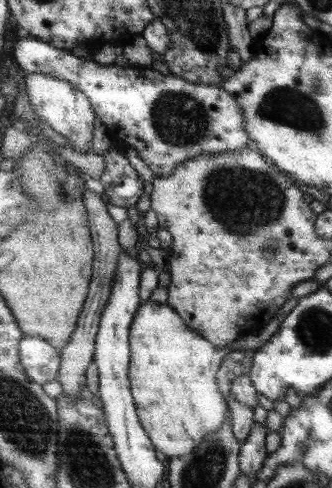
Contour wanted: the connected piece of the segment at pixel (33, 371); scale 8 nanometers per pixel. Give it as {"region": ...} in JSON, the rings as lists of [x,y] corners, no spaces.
{"region":[[[23,334],[20,342],[20,363],[34,384],[56,381],[60,368],[60,353],[40,336]]]}

